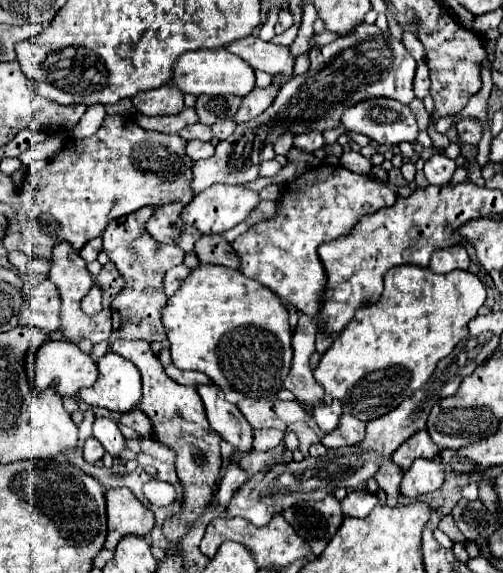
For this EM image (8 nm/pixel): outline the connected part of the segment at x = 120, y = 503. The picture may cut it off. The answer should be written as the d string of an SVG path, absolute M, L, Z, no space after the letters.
M130 489L106 491L108 537L104 547L114 551L116 545L128 537L146 537L154 529L154 513L144 507Z

